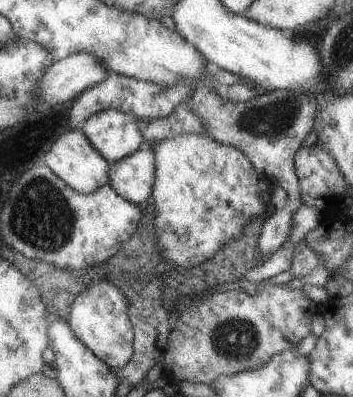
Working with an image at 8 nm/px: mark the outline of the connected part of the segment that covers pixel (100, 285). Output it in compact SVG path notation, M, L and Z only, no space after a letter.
M101 277L75 297L66 319L74 336L113 370L122 368L134 352L135 333L127 308L123 292L109 281L109 277Z

